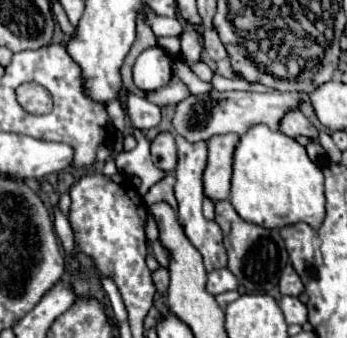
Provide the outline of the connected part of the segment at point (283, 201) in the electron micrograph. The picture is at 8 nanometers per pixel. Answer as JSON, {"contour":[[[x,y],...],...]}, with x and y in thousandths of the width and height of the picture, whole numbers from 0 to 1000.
{"contour":[[[729,370],[683,423],[671,459],[671,524],[666,524],[666,583],[677,624],[723,660],[758,666],[769,678],[816,672],[833,660],[879,654],[896,672],[914,672],[937,642],[937,577],[931,577],[931,512],[890,470],[873,429],[862,429],[844,405],[787,388],[769,370]]]}

